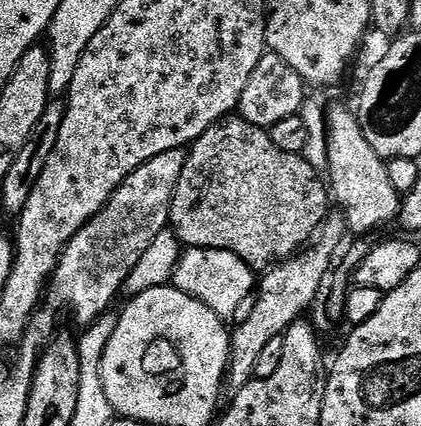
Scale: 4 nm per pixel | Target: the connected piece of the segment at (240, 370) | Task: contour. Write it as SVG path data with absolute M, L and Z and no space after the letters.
M329 214L311 245L305 246L291 258L277 262L271 269L263 272L265 275L259 276L258 286L254 292L254 302L251 304L252 312L250 312L250 307L247 314L235 324L236 331L234 327L230 335L232 353L228 360L226 379L231 386L233 383L233 388L242 388L254 378L255 366L262 349L274 338L283 336L284 330L301 318L305 314L304 310L311 303L313 306L317 302L322 289L322 281L334 266L334 260L341 250L340 242L343 241L344 235L346 236L346 224L343 214Z

